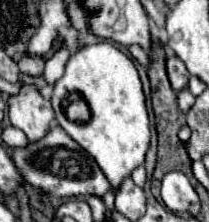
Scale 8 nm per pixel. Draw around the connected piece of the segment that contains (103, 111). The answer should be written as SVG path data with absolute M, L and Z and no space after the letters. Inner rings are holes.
M110 41L84 45L70 55L62 79L54 85L52 109L58 125L96 159L112 187L118 187L122 179L130 177L134 167L144 163L144 155L150 145L150 121L142 83L132 59ZM74 93L82 95L88 103L90 119L86 123L70 121L64 113L64 99Z

